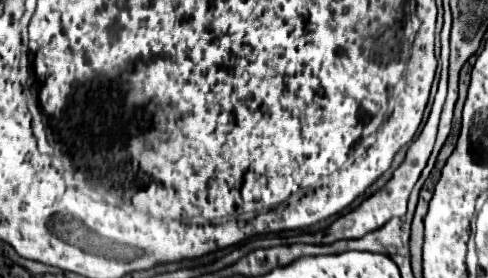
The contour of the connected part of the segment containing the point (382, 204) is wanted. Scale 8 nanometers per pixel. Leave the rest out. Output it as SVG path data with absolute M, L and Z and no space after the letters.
M434 114L430 116L428 124L424 126L424 132L420 132L420 136L410 144L408 148L408 154L406 154L406 160L402 162L402 166L394 172L392 180L380 190L376 192L374 196L366 198L356 210L340 216L330 228L322 230L322 232L316 232L316 234L300 234L300 236L292 236L292 238L280 238L278 244L294 244L294 242L306 242L306 244L332 244L340 238L362 238L364 234L372 232L372 230L378 230L380 226L384 226L390 218L394 216L404 216L406 214L406 202L408 202L408 196L420 176L420 172L424 170L428 158L430 158L430 152L434 148L434 142L436 142L436 130L430 130L430 128L436 128L436 122L434 122Z

